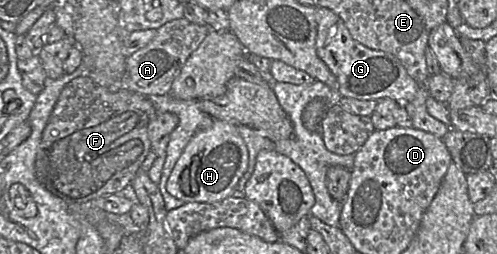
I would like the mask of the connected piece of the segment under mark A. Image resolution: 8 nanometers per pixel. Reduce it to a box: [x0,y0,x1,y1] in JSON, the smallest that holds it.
[125,17,211,95]

